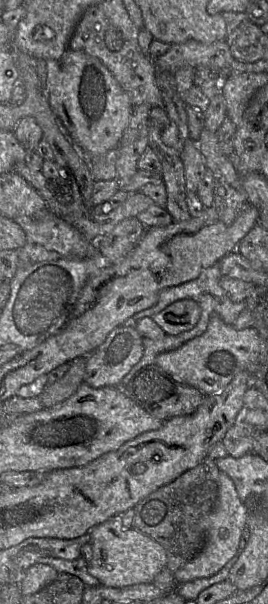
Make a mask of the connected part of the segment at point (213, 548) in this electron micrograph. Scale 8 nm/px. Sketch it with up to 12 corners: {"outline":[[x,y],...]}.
{"outline":[[219,471],[199,553],[178,584],[218,573],[237,552],[248,509]]}

